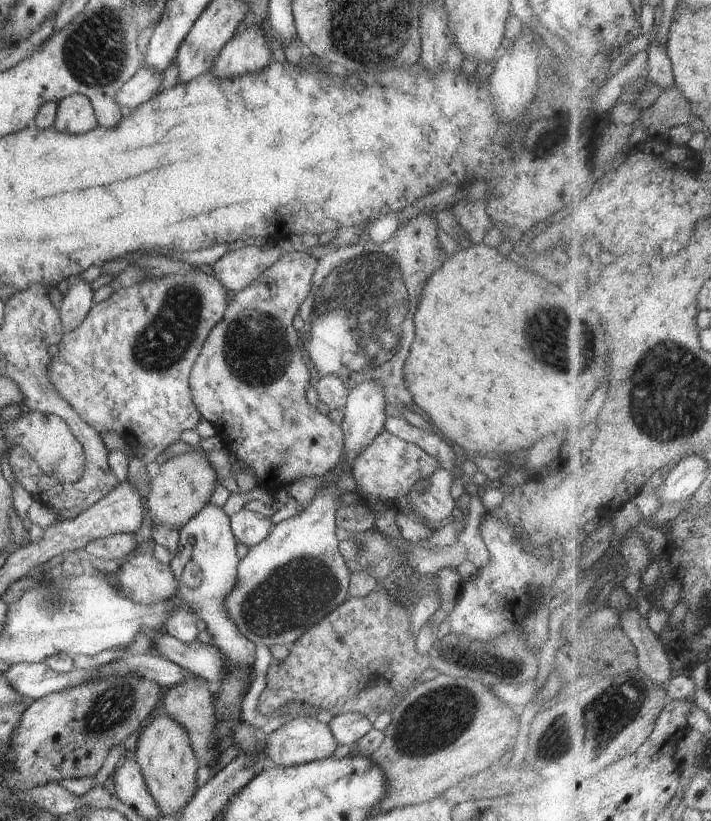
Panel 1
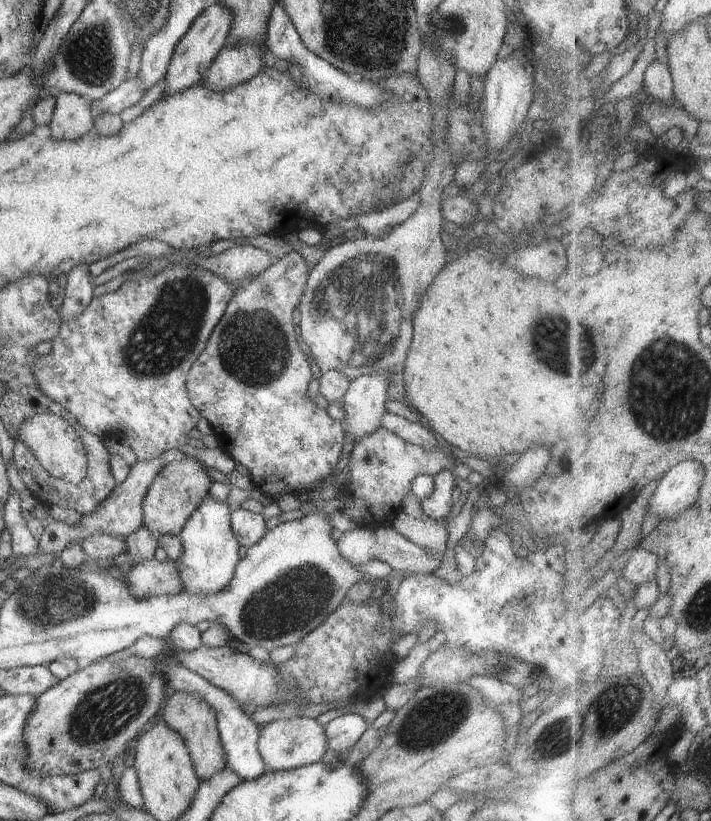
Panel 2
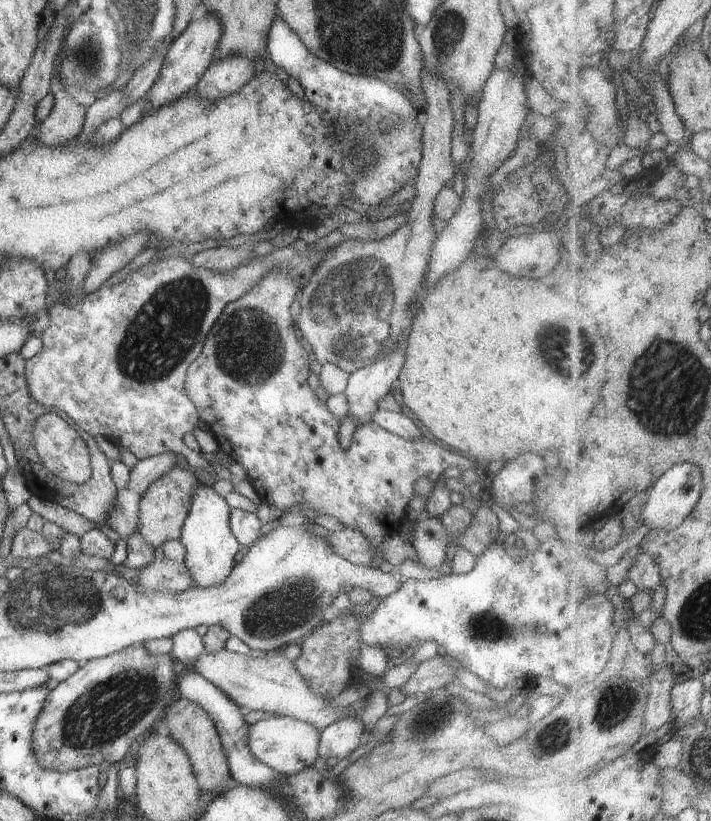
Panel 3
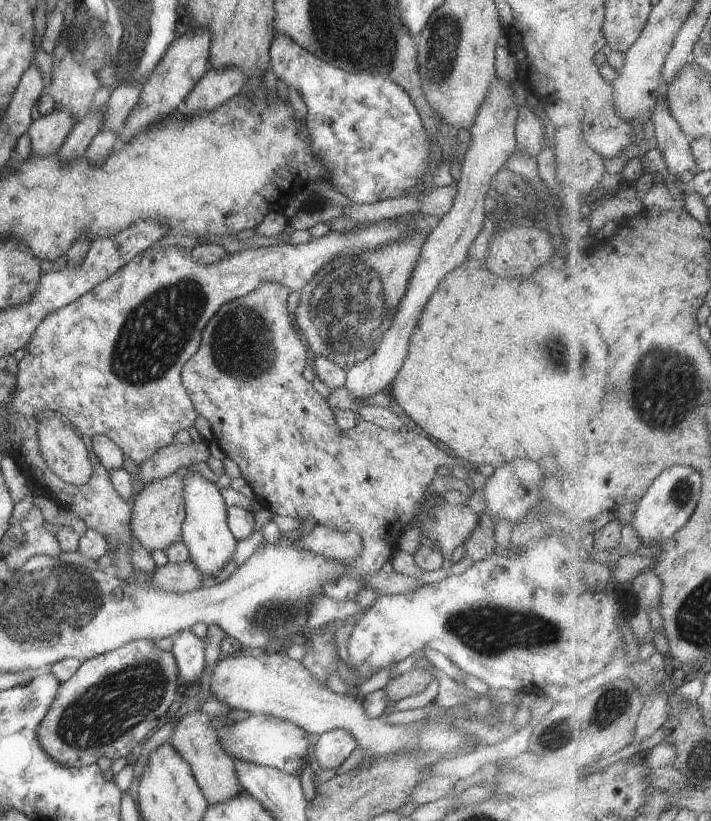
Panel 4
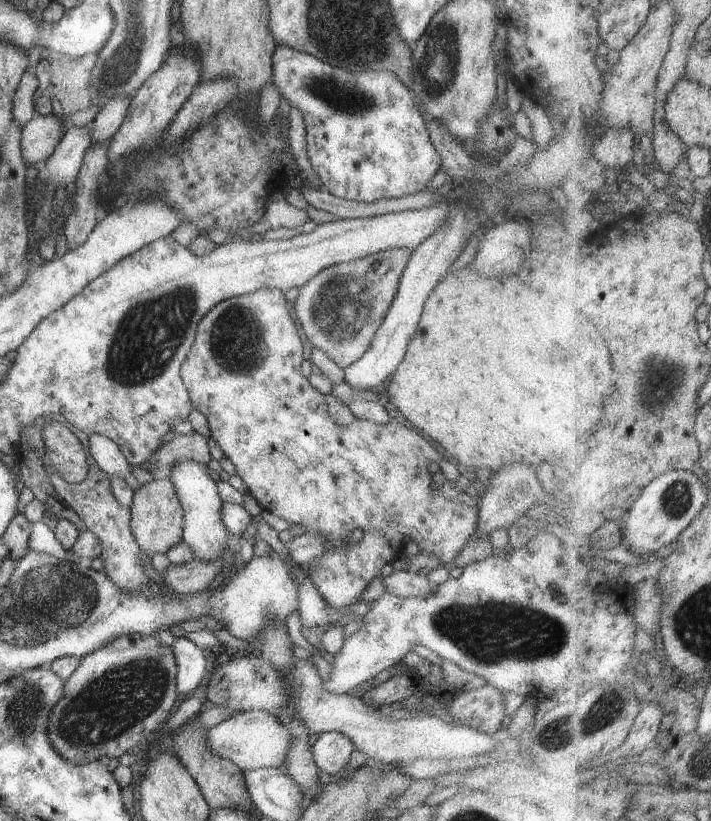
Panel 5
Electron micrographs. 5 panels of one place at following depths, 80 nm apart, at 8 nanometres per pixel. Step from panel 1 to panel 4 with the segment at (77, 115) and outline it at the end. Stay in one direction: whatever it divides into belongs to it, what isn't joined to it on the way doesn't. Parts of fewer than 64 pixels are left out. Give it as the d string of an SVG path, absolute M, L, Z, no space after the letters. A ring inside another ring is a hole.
M56 104L47 115L41 115L27 126L27 136L30 140L31 156L51 156L67 138L71 128L76 124L65 107Z

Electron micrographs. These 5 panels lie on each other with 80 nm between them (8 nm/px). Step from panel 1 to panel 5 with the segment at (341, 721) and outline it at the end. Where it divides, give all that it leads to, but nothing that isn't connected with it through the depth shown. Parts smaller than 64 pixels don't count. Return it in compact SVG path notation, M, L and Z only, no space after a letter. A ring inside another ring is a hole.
M335 731L322 733L311 747L313 762L317 769L328 775L342 771L354 750L351 740Z

